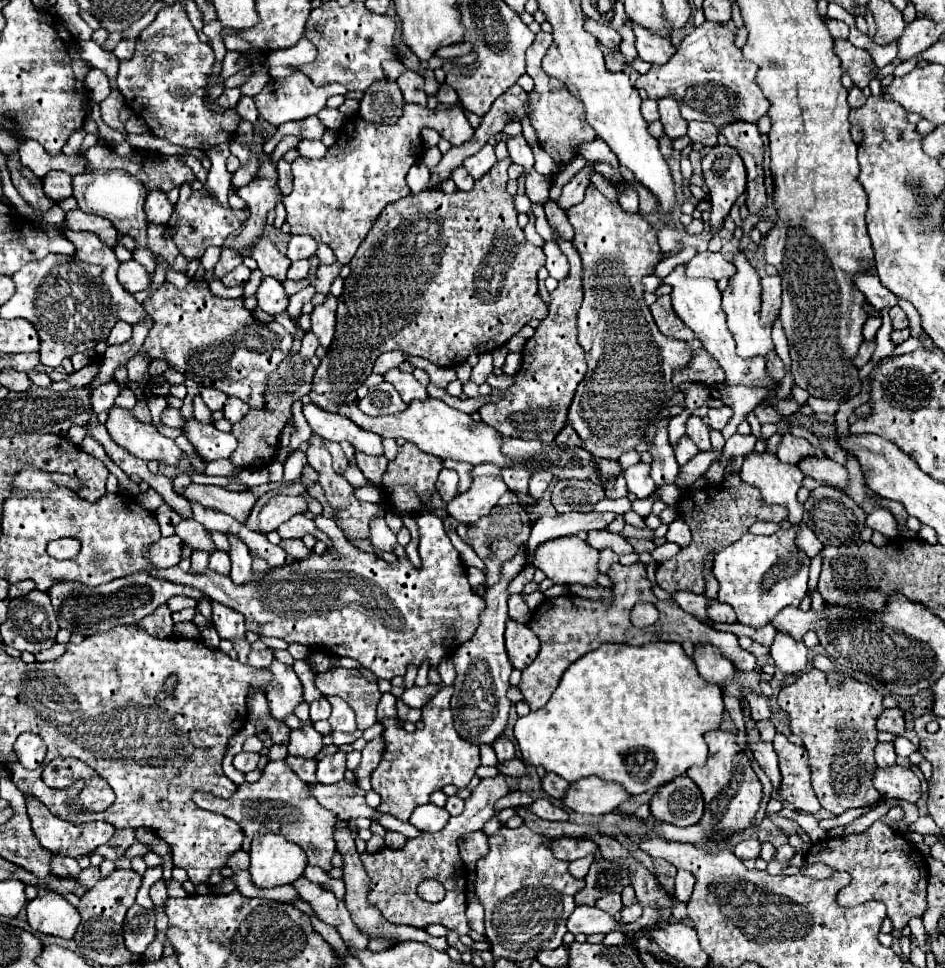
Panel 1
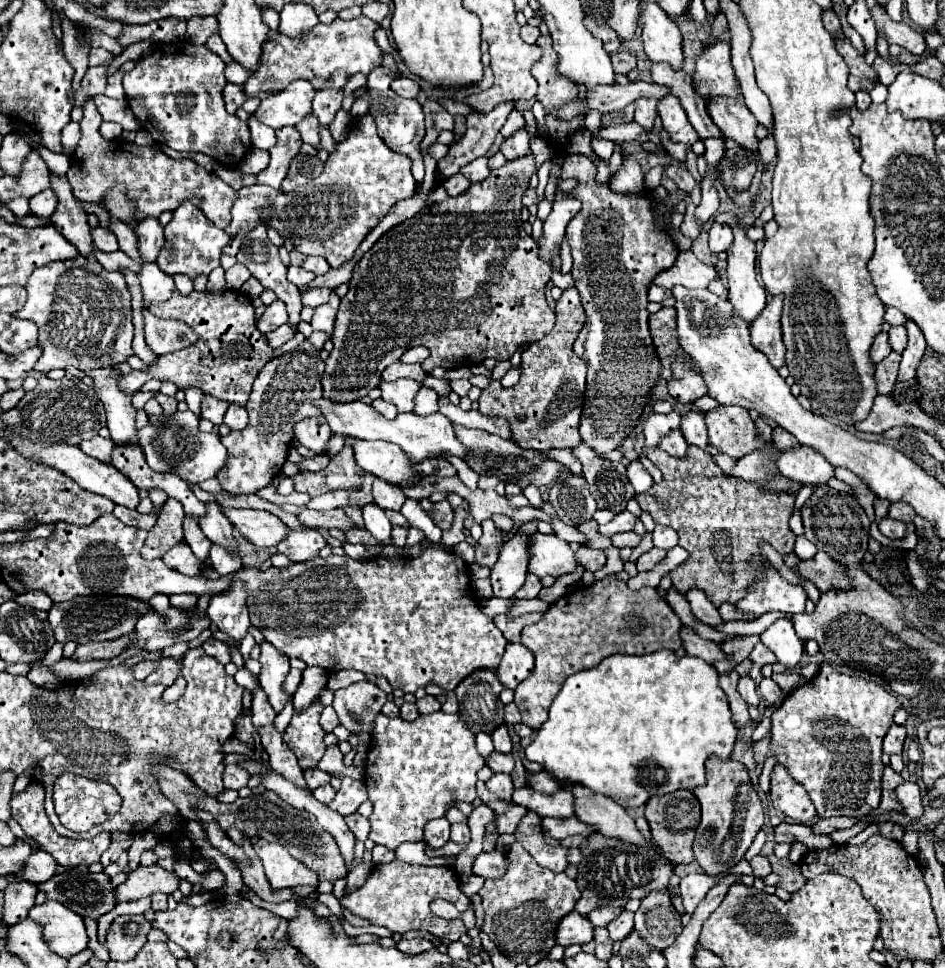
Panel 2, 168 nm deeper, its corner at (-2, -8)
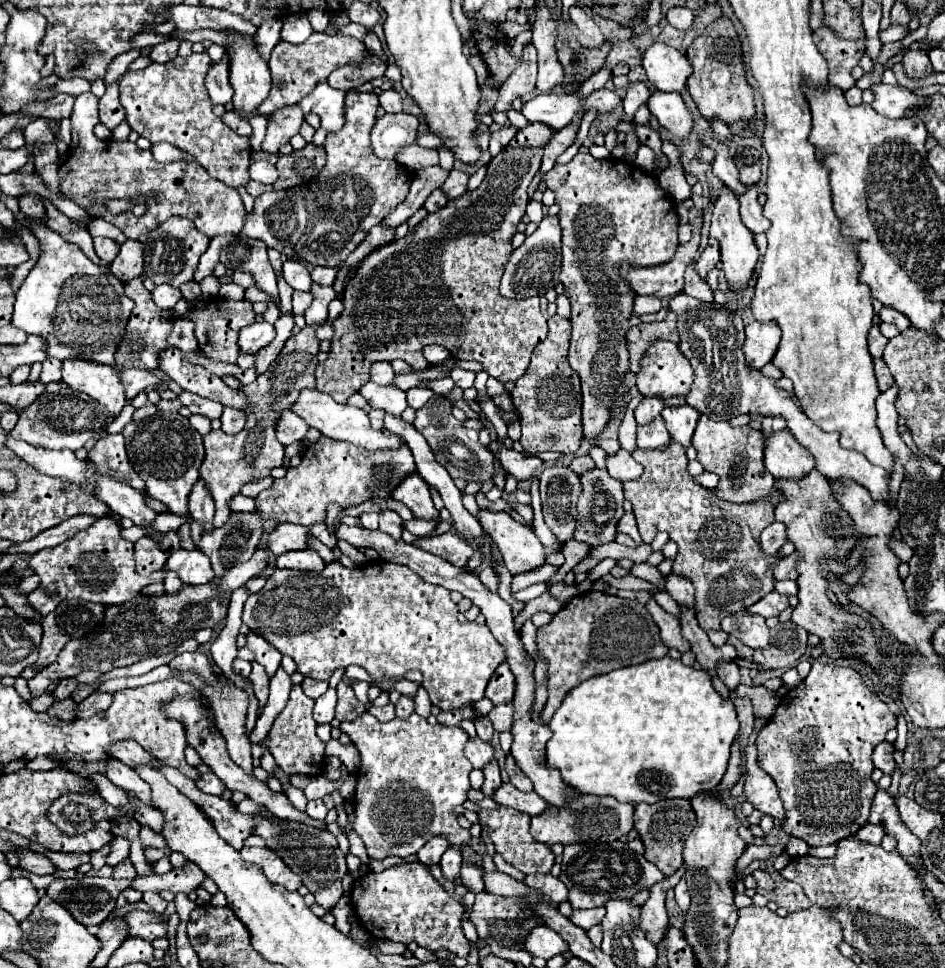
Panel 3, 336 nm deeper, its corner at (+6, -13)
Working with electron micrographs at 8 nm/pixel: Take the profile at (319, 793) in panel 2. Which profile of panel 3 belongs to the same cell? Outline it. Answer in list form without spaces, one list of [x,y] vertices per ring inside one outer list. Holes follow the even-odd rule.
[[[312,800],[312,802],[308,802],[308,806],[306,806],[306,814],[312,816],[312,818],[316,818],[316,820],[324,820],[326,814],[328,814],[328,808],[324,806],[322,800]]]

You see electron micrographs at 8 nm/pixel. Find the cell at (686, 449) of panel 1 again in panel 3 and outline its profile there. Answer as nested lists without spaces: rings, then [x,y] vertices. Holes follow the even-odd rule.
[[[658,418],[648,426],[638,426],[638,448],[666,448],[670,444],[670,434],[664,426],[664,420]]]

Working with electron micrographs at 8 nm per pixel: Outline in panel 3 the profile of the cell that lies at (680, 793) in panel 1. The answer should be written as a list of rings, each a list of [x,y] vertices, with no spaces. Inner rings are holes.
[[[674,798],[674,800],[660,800],[656,804],[644,804],[640,802],[634,812],[634,828],[638,830],[644,846],[646,846],[646,860],[656,864],[666,876],[672,876],[682,866],[682,846],[686,838],[690,836],[692,828],[696,824],[694,810],[690,806],[690,800]]]

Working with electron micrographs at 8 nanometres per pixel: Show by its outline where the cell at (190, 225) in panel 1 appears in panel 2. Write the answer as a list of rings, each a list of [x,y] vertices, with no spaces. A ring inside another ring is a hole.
[[[182,203],[170,223],[164,227],[166,243],[156,259],[156,265],[166,275],[188,275],[190,279],[196,279],[196,275],[210,275],[220,265],[220,253],[230,243],[230,235],[226,235],[222,229],[218,229],[206,215],[194,207],[192,203]]]

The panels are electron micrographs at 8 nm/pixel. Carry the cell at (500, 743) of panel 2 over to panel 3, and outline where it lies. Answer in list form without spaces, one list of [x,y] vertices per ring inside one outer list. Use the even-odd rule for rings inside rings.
[[[482,716],[482,718],[480,718],[478,722],[474,722],[474,724],[476,724],[476,732],[478,732],[480,740],[490,742],[490,740],[492,740],[492,734],[494,734],[494,728],[492,728],[490,718],[488,718],[488,716]]]

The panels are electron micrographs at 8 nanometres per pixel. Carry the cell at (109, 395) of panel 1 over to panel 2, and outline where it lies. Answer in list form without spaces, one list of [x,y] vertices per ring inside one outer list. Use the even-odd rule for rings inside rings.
[[[230,289],[220,293],[192,291],[190,295],[182,295],[176,291],[172,299],[152,303],[148,309],[156,317],[182,319],[200,335],[200,339],[194,347],[158,357],[158,363],[148,365],[148,371],[132,371],[128,375],[122,375],[118,379],[118,383],[122,383],[122,389],[126,393],[136,393],[148,379],[154,377],[160,381],[172,381],[178,387],[194,385],[200,387],[202,393],[244,407],[258,371],[274,355],[274,349],[270,349],[266,337],[256,329],[256,315],[250,297]]]

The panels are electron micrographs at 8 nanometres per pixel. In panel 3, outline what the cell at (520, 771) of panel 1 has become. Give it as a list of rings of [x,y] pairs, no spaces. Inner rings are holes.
[[[476,736],[476,738],[470,738],[470,740],[468,740],[468,744],[466,744],[466,748],[464,748],[464,754],[466,754],[466,758],[470,760],[470,764],[472,764],[474,768],[482,770],[486,764],[492,762],[492,758],[494,758],[494,748],[492,748],[490,744],[478,740],[478,736]]]

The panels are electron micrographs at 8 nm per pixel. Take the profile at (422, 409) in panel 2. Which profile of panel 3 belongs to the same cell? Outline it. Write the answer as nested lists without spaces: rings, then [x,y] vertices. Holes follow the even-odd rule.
[[[410,388],[408,390],[408,406],[414,410],[420,410],[422,406],[426,406],[426,402],[432,398],[434,394],[428,388]]]

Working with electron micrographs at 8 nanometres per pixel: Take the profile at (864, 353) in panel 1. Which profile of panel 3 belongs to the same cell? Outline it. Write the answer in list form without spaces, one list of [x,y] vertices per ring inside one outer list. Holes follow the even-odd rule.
[[[872,326],[870,334],[868,334],[868,350],[870,350],[872,358],[882,358],[886,342],[888,342],[888,338],[882,336],[882,332],[878,330],[878,326]]]

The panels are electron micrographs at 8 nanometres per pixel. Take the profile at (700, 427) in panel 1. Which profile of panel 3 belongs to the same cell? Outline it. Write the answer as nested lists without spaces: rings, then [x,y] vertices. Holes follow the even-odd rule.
[[[672,406],[672,408],[662,410],[662,418],[666,422],[666,428],[668,428],[672,440],[682,444],[684,448],[688,448],[700,414],[690,406]]]

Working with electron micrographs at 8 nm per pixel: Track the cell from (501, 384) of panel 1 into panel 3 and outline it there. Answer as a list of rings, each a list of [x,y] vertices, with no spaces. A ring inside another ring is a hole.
[[[454,368],[450,372],[450,378],[456,382],[456,386],[460,388],[470,388],[474,384],[474,372],[468,372],[468,370],[462,370],[462,368]]]

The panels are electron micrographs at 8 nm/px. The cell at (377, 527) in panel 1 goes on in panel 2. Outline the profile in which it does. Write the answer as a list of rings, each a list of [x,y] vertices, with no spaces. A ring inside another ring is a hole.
[[[368,503],[362,507],[362,513],[364,513],[364,527],[380,541],[380,545],[384,545],[390,539],[392,531],[392,525],[384,515],[384,511],[376,503]]]

